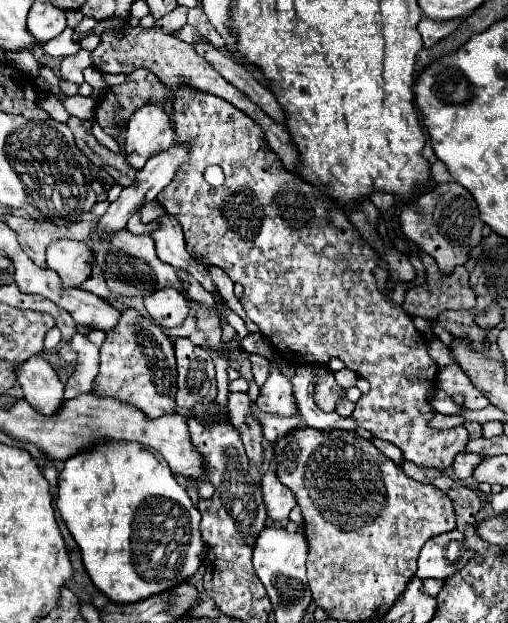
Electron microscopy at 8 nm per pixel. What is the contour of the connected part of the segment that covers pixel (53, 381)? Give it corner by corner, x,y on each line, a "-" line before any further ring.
33,355
21,365
17,371
17,381
25,393
27,403
41,415
55,415
59,403
65,403
65,385
41,355

